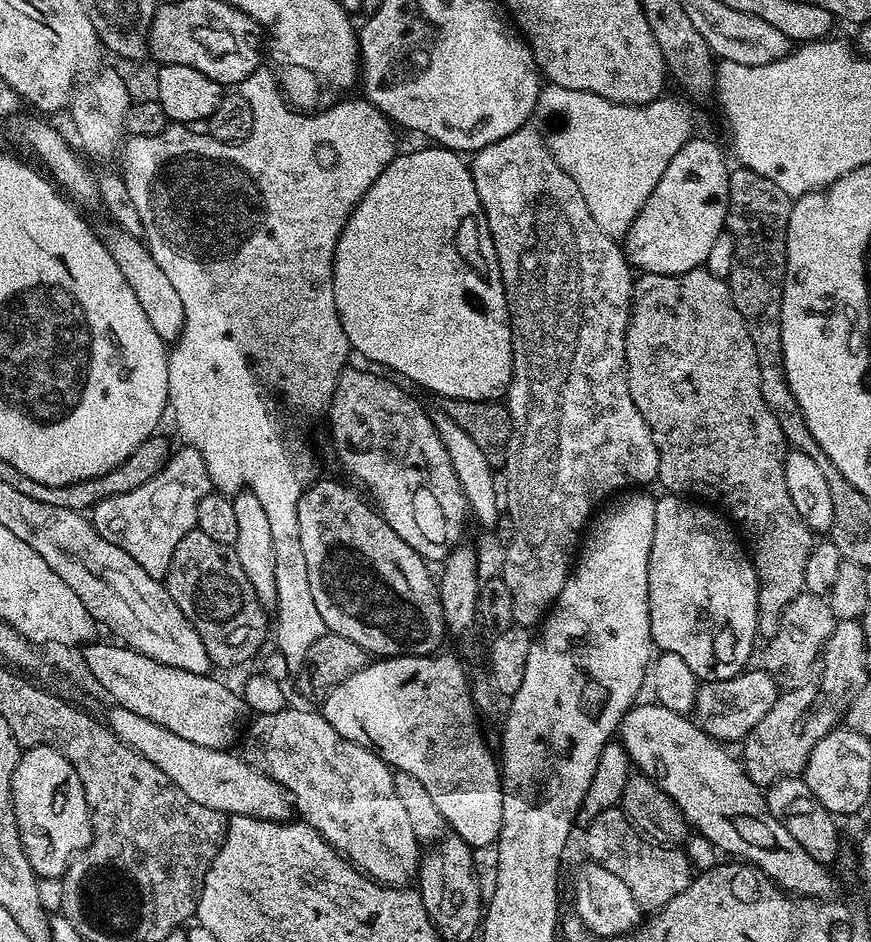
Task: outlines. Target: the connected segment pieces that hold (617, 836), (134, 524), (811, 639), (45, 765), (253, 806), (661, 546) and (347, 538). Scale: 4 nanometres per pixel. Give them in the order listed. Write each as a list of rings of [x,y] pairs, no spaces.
[[[616,806],[604,808],[589,820],[592,821],[588,824],[588,837],[584,840],[588,847],[587,859],[622,878],[641,910],[659,910],[670,902],[670,898],[674,898],[674,894],[682,894],[682,890],[686,890],[694,875],[687,851],[676,846],[661,846],[645,838]]]
[[[180,446],[173,451],[164,469],[154,474],[146,486],[98,502],[91,509],[90,519],[106,542],[114,542],[114,546],[126,550],[146,574],[164,578],[168,575],[170,558],[174,558],[178,542],[196,528],[198,502],[211,491],[212,479],[206,470],[206,462],[202,462],[202,454],[190,446]]]
[[[801,594],[786,606],[782,614],[782,624],[778,626],[778,634],[767,637],[764,648],[764,671],[776,679],[781,689],[787,690],[802,686],[812,673],[814,662],[819,658],[824,643],[830,638],[837,618],[830,610],[827,599],[822,596]]]
[[[33,744],[23,749],[12,779],[12,805],[20,823],[24,853],[37,877],[45,876],[48,880],[63,877],[70,861],[84,852],[92,838],[92,815],[88,813],[78,770],[48,744]]]
[[[119,706],[109,707],[106,723],[112,733],[126,746],[130,746],[138,754],[142,754],[170,782],[174,782],[190,798],[190,802],[199,802],[201,806],[210,806],[210,810],[218,810],[233,816],[253,816],[259,820],[279,820],[288,822],[293,819],[293,798],[274,778],[252,768],[239,755],[219,748],[197,746],[194,742],[186,742],[186,738],[178,738],[170,730],[150,722],[150,718],[142,718],[142,714],[134,714],[134,710],[126,710]]]
[[[664,494],[657,499],[654,510],[654,542],[650,546],[650,562],[648,563],[648,609],[650,610],[652,642],[660,652],[678,654],[678,658],[682,658],[682,662],[686,662],[686,666],[690,666],[690,670],[694,670],[697,681],[707,682],[734,678],[739,672],[743,672],[749,667],[748,659],[752,656],[752,647],[755,646],[756,640],[758,641],[756,619],[758,618],[759,589],[756,568],[752,564],[751,555],[746,551],[737,529],[715,507],[704,502],[697,502],[692,498],[685,498],[680,494]]]
[[[323,478],[317,479],[302,494],[298,502],[298,534],[302,538],[306,578],[310,578],[314,606],[318,606],[327,631],[358,642],[358,646],[373,657],[431,656],[432,636],[444,636],[446,632],[437,577],[428,569],[431,568],[429,561],[402,542],[379,511],[369,501],[368,504],[354,489]]]

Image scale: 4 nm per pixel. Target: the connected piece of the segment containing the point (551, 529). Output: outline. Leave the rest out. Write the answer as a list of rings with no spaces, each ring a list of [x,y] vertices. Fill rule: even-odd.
[[[525,126],[514,134],[486,146],[482,151],[471,157],[470,167],[474,178],[474,190],[478,190],[478,198],[482,202],[482,210],[488,219],[490,234],[494,242],[494,250],[498,258],[498,266],[504,283],[504,293],[508,303],[508,319],[512,326],[512,381],[506,393],[506,405],[509,418],[512,419],[512,434],[505,446],[502,474],[508,483],[506,493],[506,513],[514,523],[514,537],[507,544],[504,552],[504,578],[514,600],[513,616],[519,627],[532,628],[536,622],[541,623],[545,614],[555,603],[562,586],[572,572],[575,556],[582,540],[583,532],[597,506],[603,505],[613,494],[621,490],[632,490],[637,486],[648,486],[660,475],[658,470],[658,449],[652,437],[646,418],[634,406],[628,389],[628,373],[624,371],[626,358],[626,330],[628,315],[632,313],[632,286],[634,272],[628,263],[624,249],[613,237],[600,229],[598,222],[590,214],[590,206],[586,206],[586,198],[582,198],[582,190],[570,178],[562,166],[553,158],[548,149],[548,142],[535,127]]]

